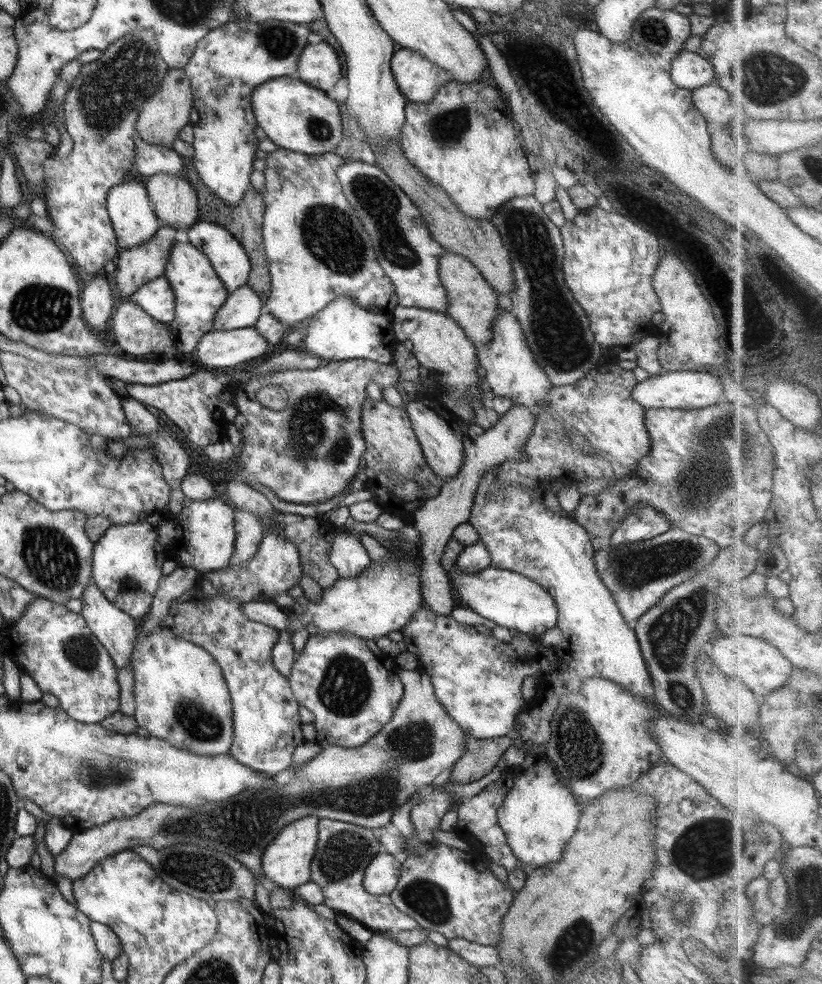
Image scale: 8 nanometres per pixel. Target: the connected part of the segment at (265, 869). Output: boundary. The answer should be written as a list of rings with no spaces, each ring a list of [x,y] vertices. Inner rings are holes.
[[[314,816],[300,818],[292,825],[284,826],[280,834],[266,846],[262,854],[262,872],[268,879],[273,880],[278,886],[296,890],[297,887],[310,882],[310,862],[316,852],[318,844],[318,822]]]

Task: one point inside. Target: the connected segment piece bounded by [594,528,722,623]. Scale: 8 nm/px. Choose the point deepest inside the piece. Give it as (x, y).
(639, 573)

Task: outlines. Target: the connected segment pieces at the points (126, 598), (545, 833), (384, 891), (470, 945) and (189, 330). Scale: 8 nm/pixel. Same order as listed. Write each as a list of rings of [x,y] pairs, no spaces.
[[[156,520],[112,525],[94,543],[91,580],[114,606],[140,620],[150,612],[156,589],[163,577],[162,564],[166,559],[166,546],[158,542]]]
[[[540,753],[528,754],[514,770],[516,778],[512,790],[497,809],[498,825],[504,830],[508,846],[516,858],[526,866],[526,871],[550,866],[562,858],[564,846],[577,830],[580,802],[574,798],[570,788],[560,784],[552,764]]]
[[[380,852],[364,869],[362,885],[370,894],[389,895],[396,888],[401,872],[401,862],[393,854]]]
[[[453,938],[448,939],[447,947],[464,961],[480,968],[499,967],[501,964],[497,948],[494,945],[482,946],[482,944],[470,942],[466,938]]]
[[[177,241],[170,248],[170,253],[163,276],[168,279],[175,296],[175,319],[170,324],[170,330],[175,346],[183,356],[194,352],[199,339],[213,331],[216,312],[226,302],[228,289],[213,270],[209,259],[192,244]]]

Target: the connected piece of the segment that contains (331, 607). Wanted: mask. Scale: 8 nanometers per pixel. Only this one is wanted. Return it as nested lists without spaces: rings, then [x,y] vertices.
[[[405,547],[404,549],[394,550],[396,561],[390,563],[371,563],[368,570],[362,571],[360,575],[354,578],[340,577],[330,588],[322,587],[322,598],[320,600],[310,600],[308,596],[300,596],[295,599],[295,605],[288,608],[284,607],[290,613],[290,624],[288,628],[282,631],[288,631],[294,634],[297,630],[306,630],[310,635],[322,633],[340,632],[343,635],[354,633],[364,640],[375,639],[376,637],[387,637],[394,630],[400,631],[406,622],[412,620],[412,616],[420,606],[424,606],[424,597],[422,597],[422,583],[420,583],[420,555],[416,549]]]

